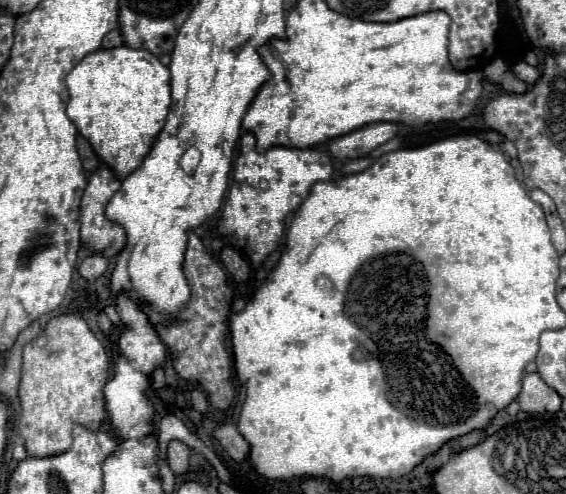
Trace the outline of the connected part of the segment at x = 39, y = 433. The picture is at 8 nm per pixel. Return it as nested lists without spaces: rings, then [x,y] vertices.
[[[60,315],[48,321],[42,335],[24,345],[24,365],[22,365],[22,381],[20,381],[20,405],[22,419],[18,425],[18,433],[22,435],[30,457],[50,457],[70,449],[72,443],[72,427],[74,423],[82,423],[88,429],[98,429],[106,417],[102,387],[110,379],[110,359],[106,355],[104,345],[90,331],[88,323],[76,315]]]

